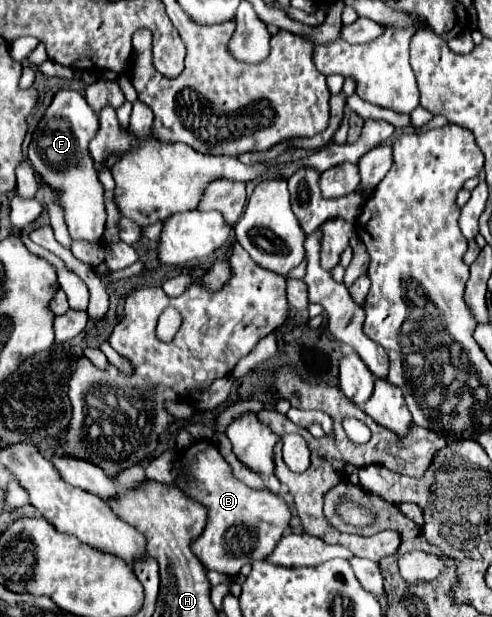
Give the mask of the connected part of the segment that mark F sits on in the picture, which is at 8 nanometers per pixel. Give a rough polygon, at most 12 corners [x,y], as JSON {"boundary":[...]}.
{"boundary":[[59,90],[29,162],[69,234],[101,244],[105,190],[89,158],[97,114]]}

